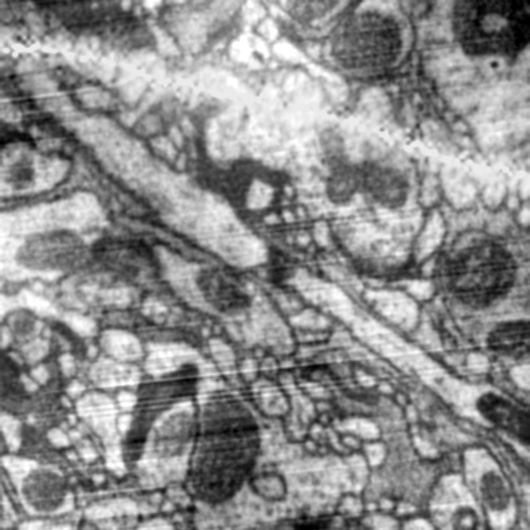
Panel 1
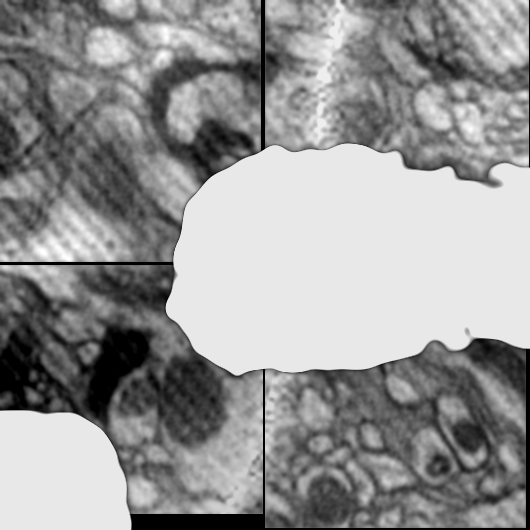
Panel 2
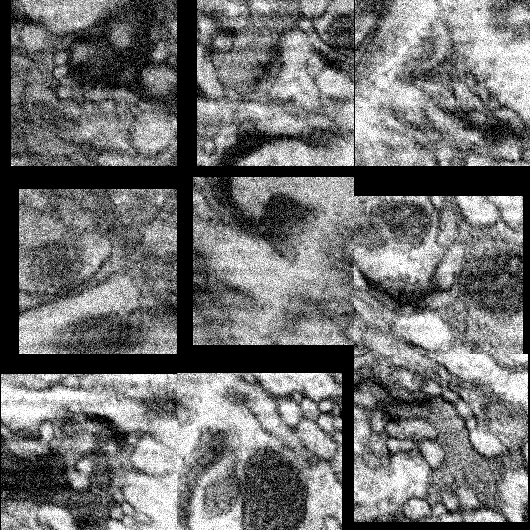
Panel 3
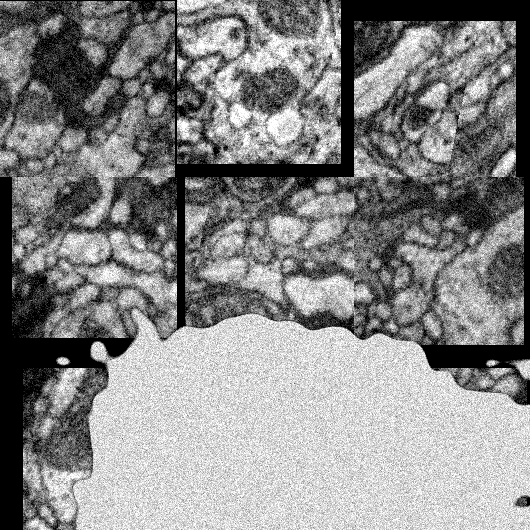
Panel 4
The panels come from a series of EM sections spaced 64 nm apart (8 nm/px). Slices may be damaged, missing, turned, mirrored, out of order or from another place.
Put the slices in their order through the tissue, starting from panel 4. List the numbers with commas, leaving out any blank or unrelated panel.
4, 2, 3, 1

